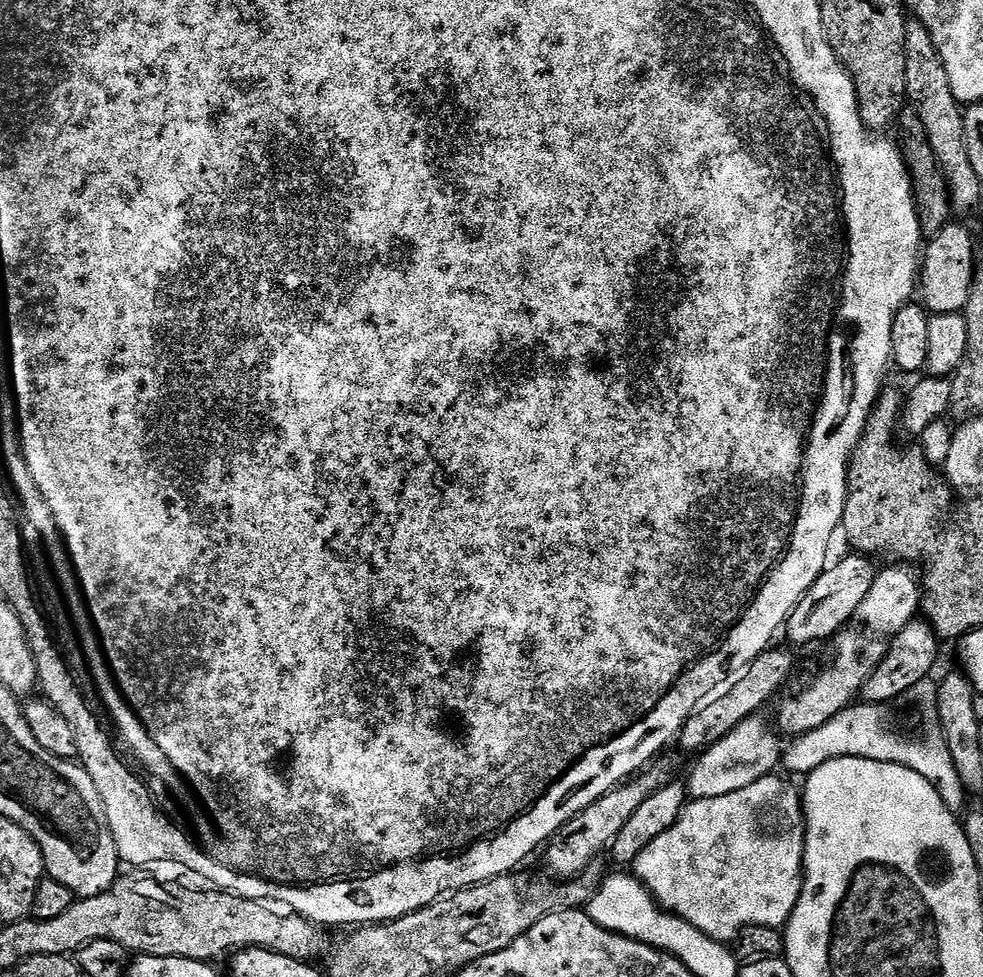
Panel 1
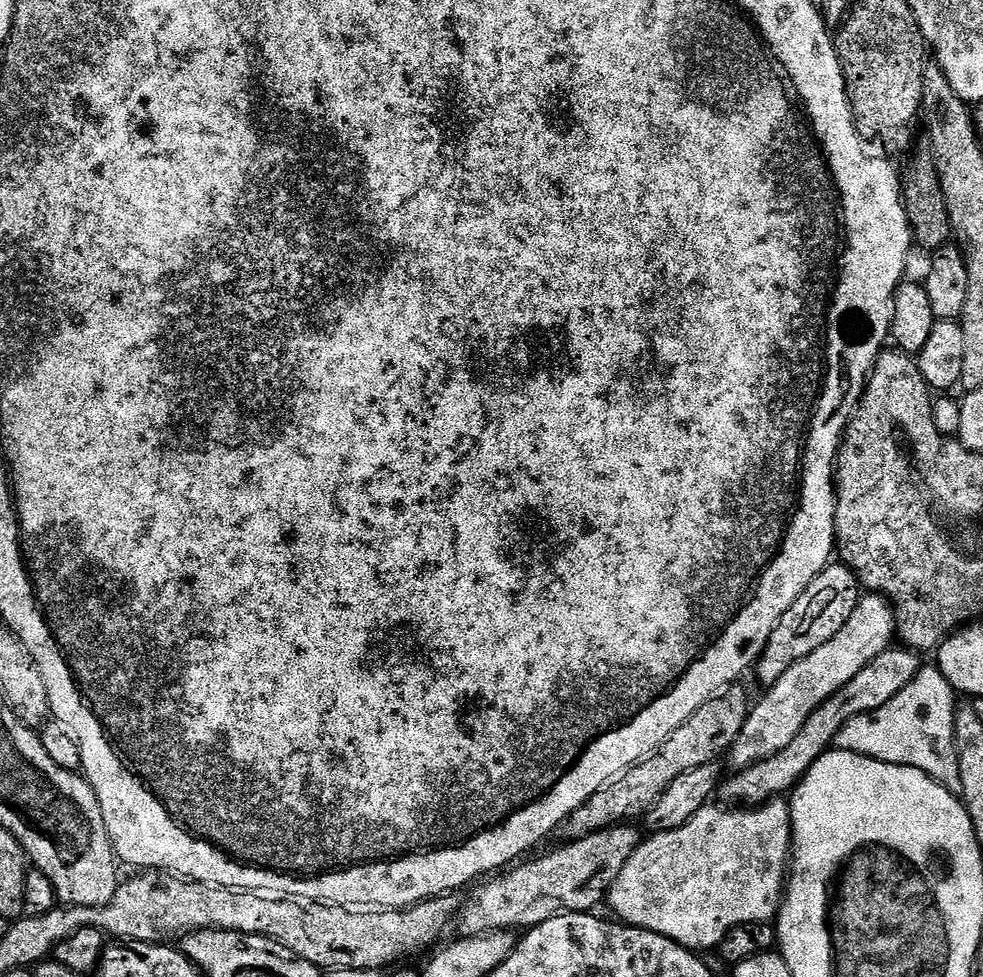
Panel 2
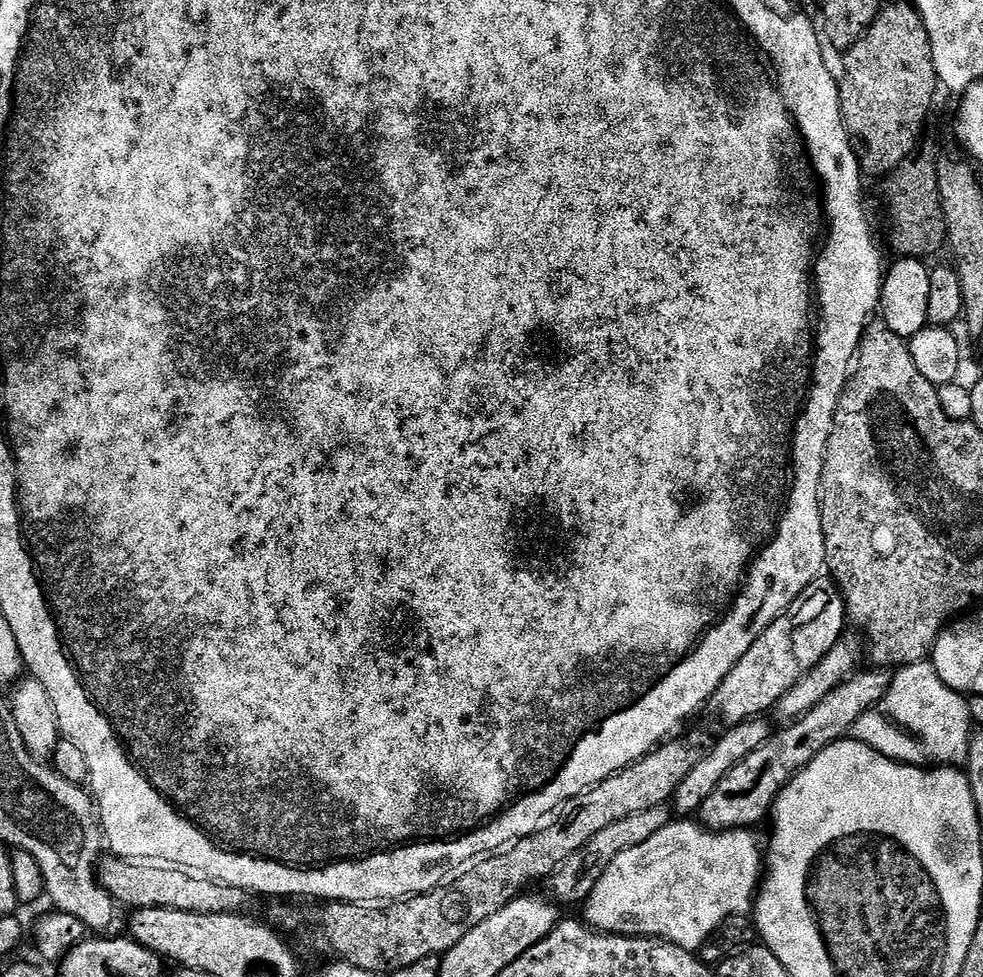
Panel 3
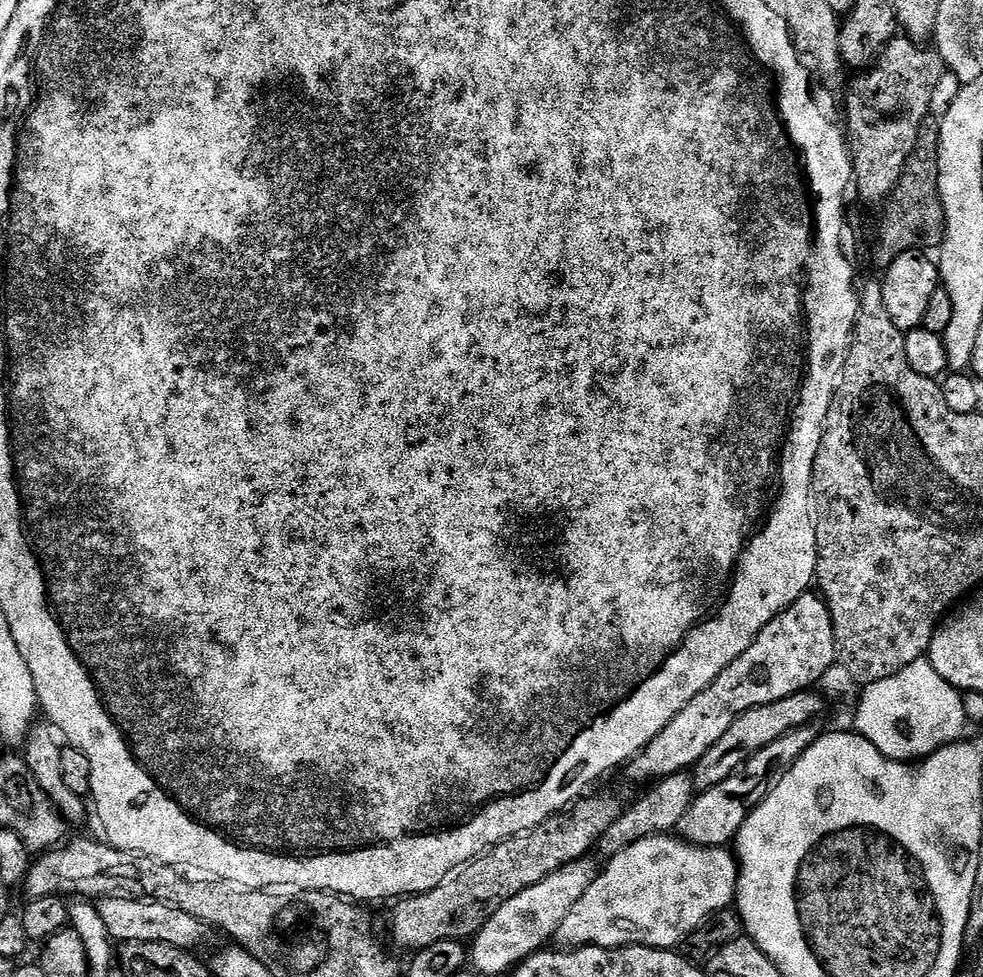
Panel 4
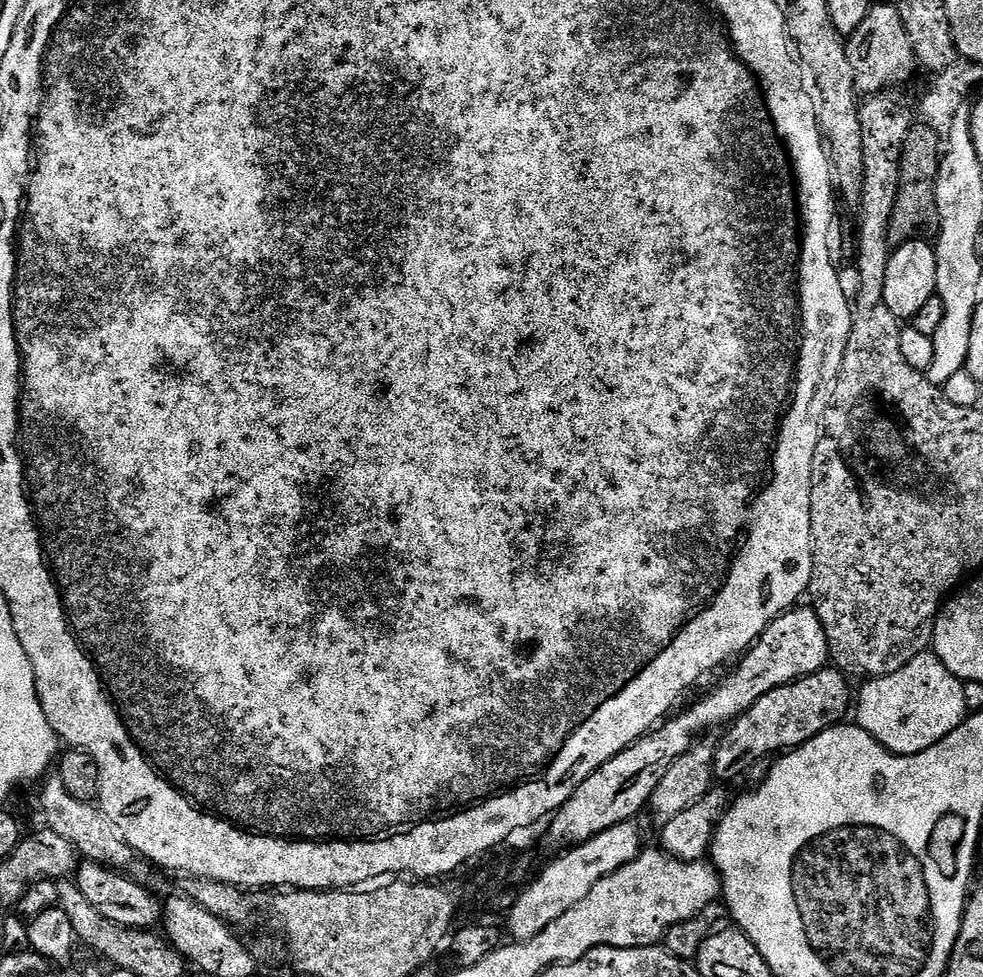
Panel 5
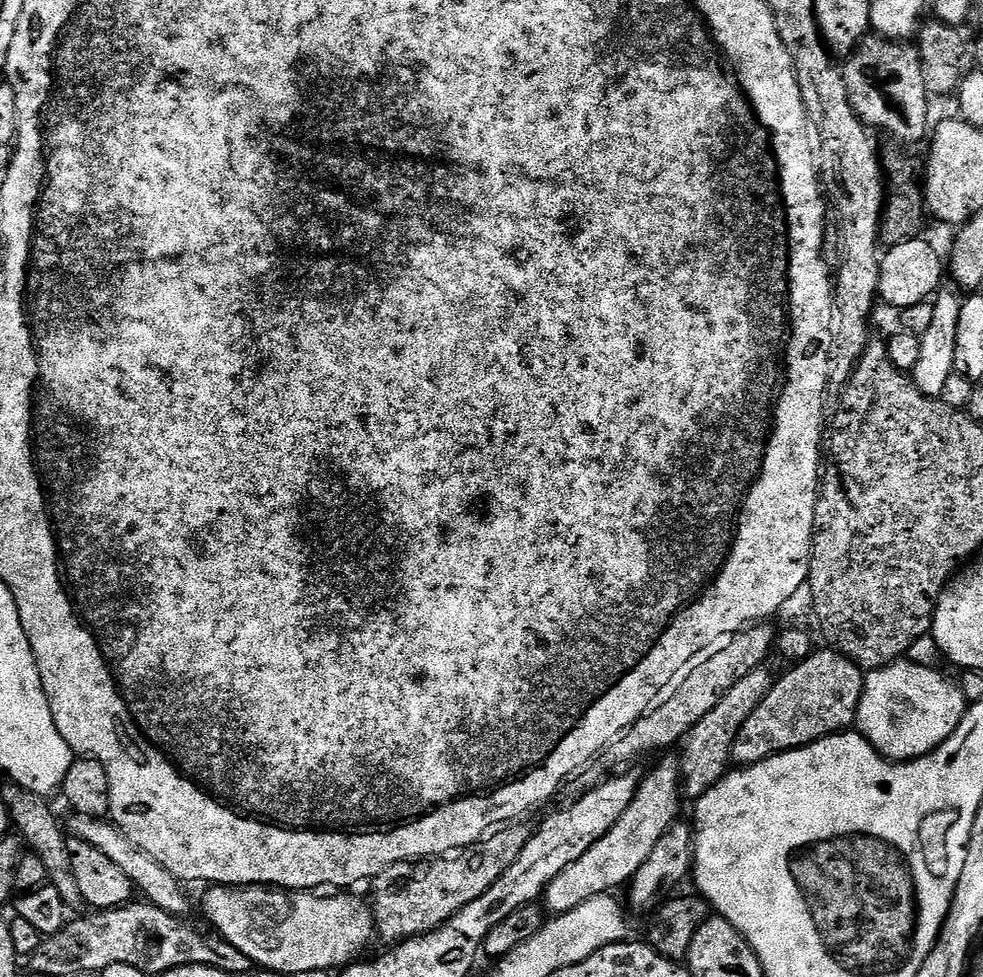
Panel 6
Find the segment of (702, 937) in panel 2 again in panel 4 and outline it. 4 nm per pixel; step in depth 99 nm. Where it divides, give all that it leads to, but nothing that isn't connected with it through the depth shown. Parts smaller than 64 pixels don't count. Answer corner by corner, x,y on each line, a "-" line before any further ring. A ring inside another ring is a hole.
676,834
642,838
621,852
615,853
608,865
599,869
596,880
570,906
570,914
562,918
554,937
561,949
573,948
630,948
641,944
647,948
675,949
692,933
704,927
718,912
731,909
736,898
736,883
740,877
738,861
727,847
703,848
689,844

